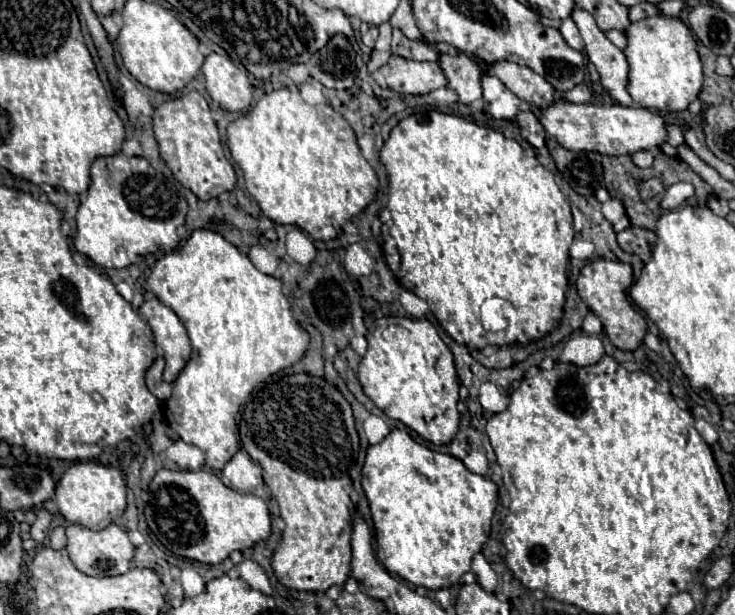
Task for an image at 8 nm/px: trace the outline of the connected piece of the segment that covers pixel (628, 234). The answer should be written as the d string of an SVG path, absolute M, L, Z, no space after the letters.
M627 227L623 231L617 233L617 243L623 251L627 253L635 253L635 255L645 255L651 251L651 241L655 239L655 235L649 229L643 227Z

